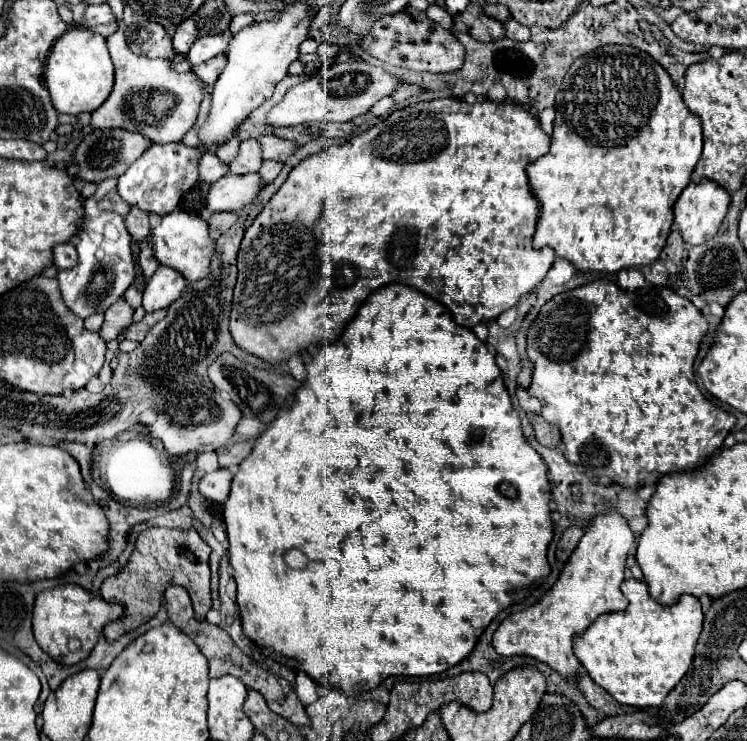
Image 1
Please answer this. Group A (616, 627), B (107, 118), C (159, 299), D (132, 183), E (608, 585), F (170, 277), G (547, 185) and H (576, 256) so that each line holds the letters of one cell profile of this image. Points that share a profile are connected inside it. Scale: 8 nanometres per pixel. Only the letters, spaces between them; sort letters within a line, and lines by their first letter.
A
B
C F
D
E
G H

